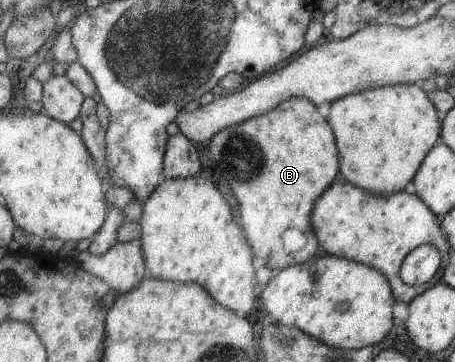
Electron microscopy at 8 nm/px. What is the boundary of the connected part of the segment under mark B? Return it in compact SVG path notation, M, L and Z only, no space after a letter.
M287 98L287 101L283 100L267 114L219 130L210 139L209 154L221 168L223 178L229 182L239 202L239 226L245 230L247 244L257 263L279 271L307 262L314 256L319 244L311 229L309 212L313 208L313 202L337 174L337 148L331 128L311 102L304 98Z

